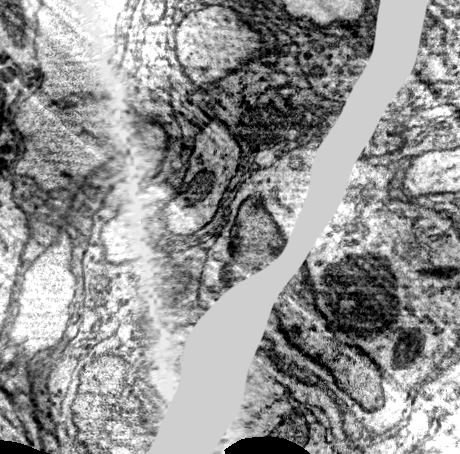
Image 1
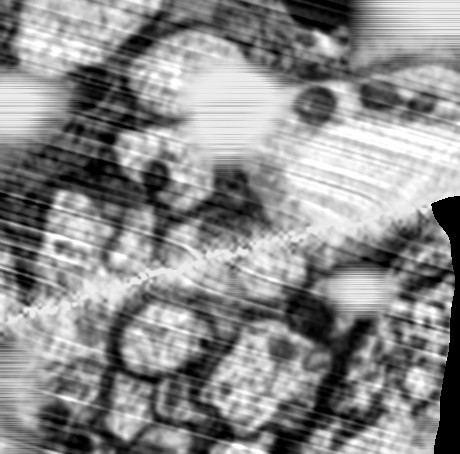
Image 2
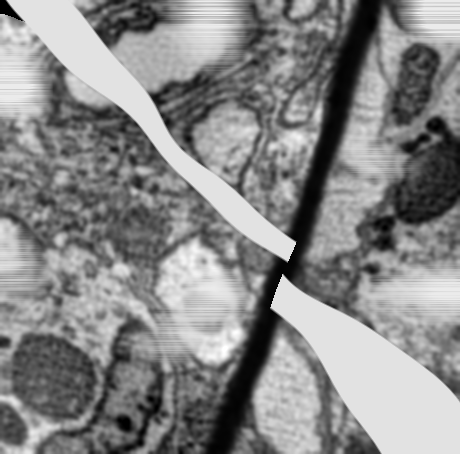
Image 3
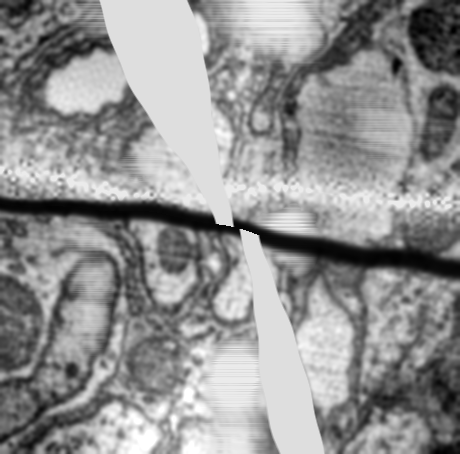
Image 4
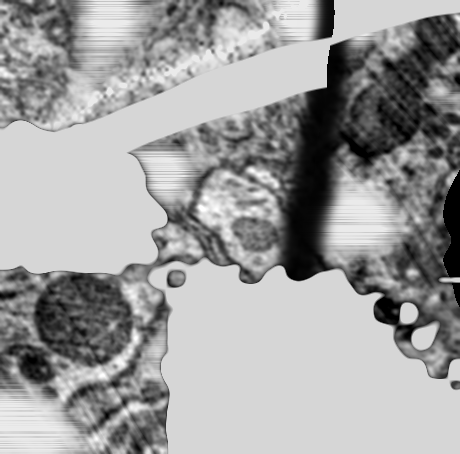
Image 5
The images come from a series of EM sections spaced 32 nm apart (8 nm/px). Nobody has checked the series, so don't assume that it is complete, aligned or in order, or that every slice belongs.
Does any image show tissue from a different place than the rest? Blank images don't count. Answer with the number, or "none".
2

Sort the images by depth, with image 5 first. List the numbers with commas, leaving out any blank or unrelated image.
5, 3, 4, 1

